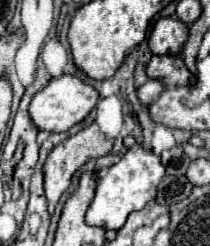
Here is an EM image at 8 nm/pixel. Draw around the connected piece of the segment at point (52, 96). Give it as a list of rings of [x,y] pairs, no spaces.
[[[63,74],[59,78],[53,78],[41,92],[33,96],[29,106],[29,116],[33,118],[39,130],[67,132],[75,124],[83,122],[89,116],[89,112],[97,106],[97,102],[99,102],[99,92],[93,86],[85,84],[79,76]]]

